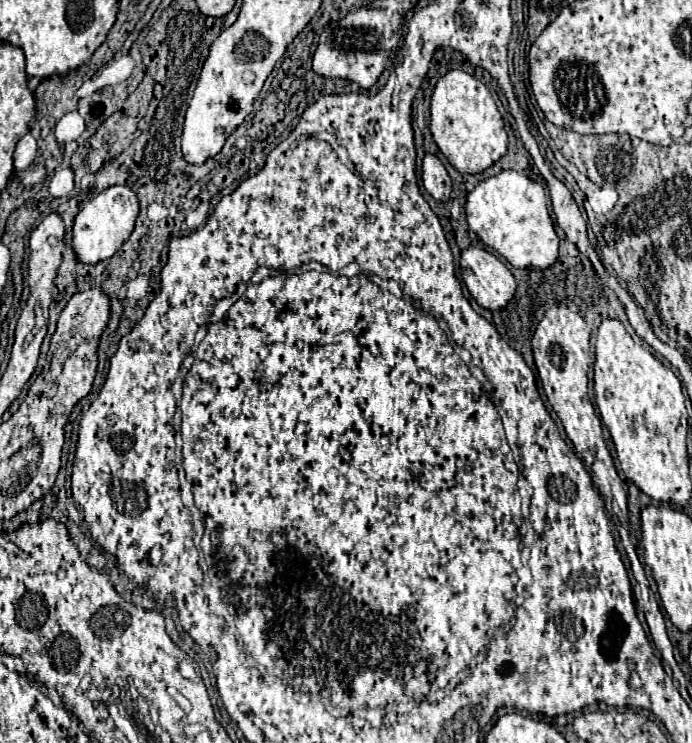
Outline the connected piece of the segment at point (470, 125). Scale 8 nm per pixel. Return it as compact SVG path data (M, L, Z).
M462 70L444 74L432 92L430 112L430 132L434 142L460 174L480 174L506 154L508 134L504 130L504 120L490 90L474 76Z

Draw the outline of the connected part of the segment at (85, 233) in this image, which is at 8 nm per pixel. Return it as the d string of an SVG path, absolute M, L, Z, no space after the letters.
M110 186L94 196L74 218L72 226L72 250L82 264L98 264L112 258L122 244L130 238L138 216L138 200L128 186Z

